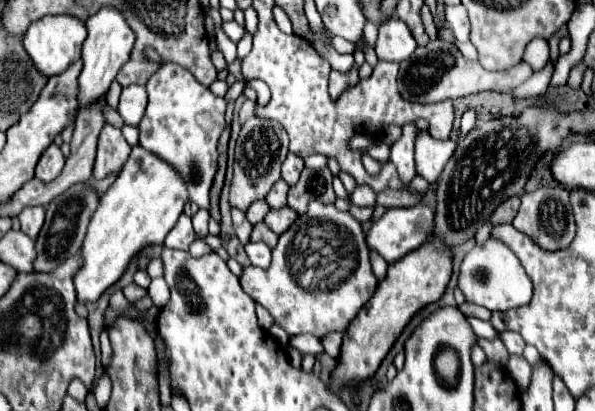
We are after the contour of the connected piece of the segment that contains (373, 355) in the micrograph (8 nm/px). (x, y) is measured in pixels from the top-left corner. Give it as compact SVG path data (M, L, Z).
M429 236L423 248L417 248L415 252L403 256L399 262L389 264L387 278L379 282L375 296L361 308L357 318L353 318L345 330L339 364L333 372L333 392L341 390L347 382L363 382L377 372L381 360L393 348L395 340L401 336L411 318L421 308L437 302L445 294L445 288L451 280L451 270L453 252L451 248L443 248L443 240L439 240L439 236Z

